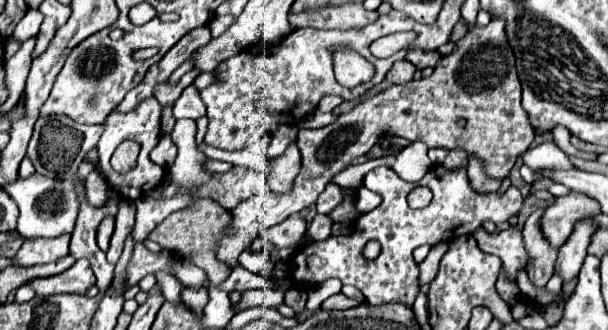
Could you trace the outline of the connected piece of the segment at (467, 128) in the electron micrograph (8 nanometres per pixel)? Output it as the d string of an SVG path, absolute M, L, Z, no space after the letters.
M492 19L486 27L476 25L470 29L452 53L442 55L430 77L392 85L358 103L348 113L338 115L328 127L302 129L296 141L302 153L302 167L290 193L274 193L264 200L248 199L232 209L232 223L216 245L216 257L230 269L238 267L240 249L246 249L268 227L274 227L304 207L312 207L338 171L348 167L352 159L366 155L386 135L422 141L428 147L464 149L468 155L484 161L488 177L504 181L518 155L534 141L534 129L520 105L520 79L506 37L506 21Z

